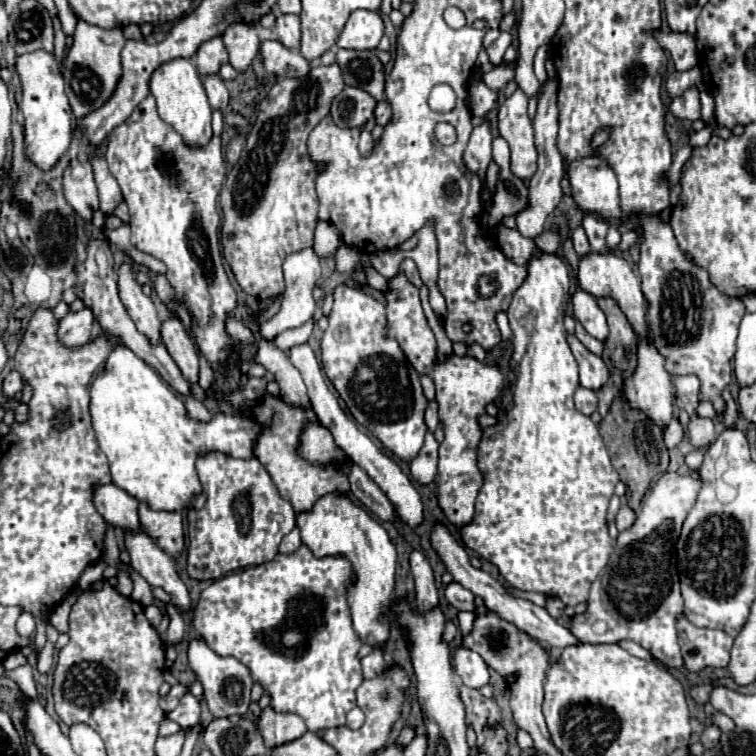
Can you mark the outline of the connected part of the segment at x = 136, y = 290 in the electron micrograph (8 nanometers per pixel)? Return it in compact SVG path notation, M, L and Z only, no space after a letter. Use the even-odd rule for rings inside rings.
M122 262L116 270L118 274L118 290L120 300L126 306L130 318L134 320L136 328L150 336L150 340L160 340L160 318L156 316L156 308L152 300L142 292L142 286L136 280L136 272L130 262Z

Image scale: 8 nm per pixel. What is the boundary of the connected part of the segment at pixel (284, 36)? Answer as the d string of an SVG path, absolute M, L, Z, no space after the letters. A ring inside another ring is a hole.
M280 14L276 20L280 42L286 48L298 48L300 46L300 18L296 14Z

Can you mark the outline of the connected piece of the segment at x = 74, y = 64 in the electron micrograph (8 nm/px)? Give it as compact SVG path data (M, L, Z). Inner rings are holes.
M78 18L72 38L74 38L74 42L64 58L64 64L62 64L62 76L66 82L66 96L70 100L74 116L84 118L86 114L100 108L114 92L118 78L122 74L120 52L122 52L126 40L124 40L120 28L104 30L94 24L88 24L82 18Z

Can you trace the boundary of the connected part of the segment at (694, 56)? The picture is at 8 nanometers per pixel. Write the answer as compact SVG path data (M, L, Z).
M650 32L658 44L670 52L672 62L678 72L686 72L698 62L698 52L696 52L696 42L694 36L686 34L676 34L676 32Z

